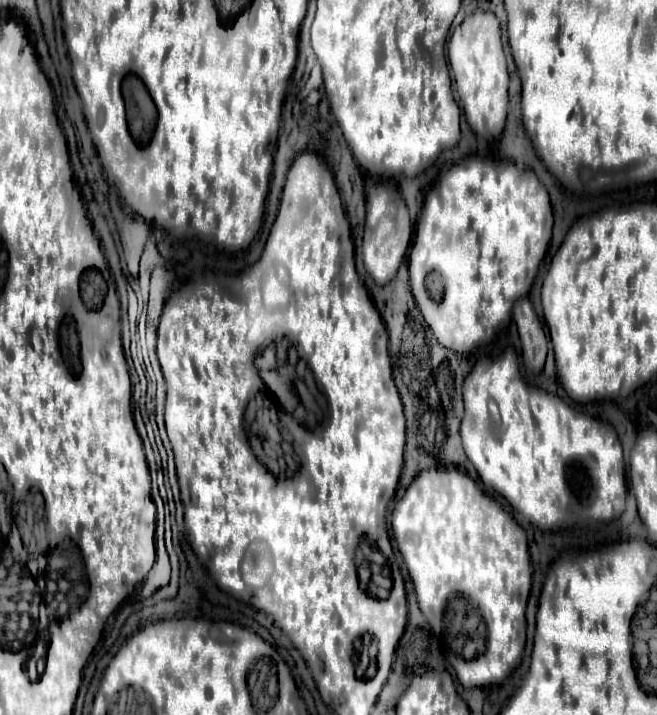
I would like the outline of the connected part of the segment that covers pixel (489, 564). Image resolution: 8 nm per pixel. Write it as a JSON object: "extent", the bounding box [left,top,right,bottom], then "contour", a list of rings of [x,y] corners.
{"extent":[393,465,531,687],"contour":[[[445,465],[445,467],[435,467],[435,469],[423,469],[413,483],[407,487],[405,495],[397,501],[395,509],[393,509],[393,539],[394,553],[396,561],[400,566],[401,574],[405,581],[405,588],[408,598],[408,623],[411,619],[417,619],[419,625],[429,627],[431,633],[440,636],[443,632],[443,612],[447,603],[457,595],[463,595],[465,599],[469,599],[471,603],[475,603],[476,607],[481,607],[481,615],[485,615],[485,623],[489,627],[489,643],[485,645],[485,651],[481,655],[477,655],[477,659],[455,659],[451,665],[455,667],[455,673],[461,681],[463,687],[483,687],[483,685],[493,685],[493,683],[501,683],[521,661],[523,655],[523,647],[525,647],[525,607],[527,607],[527,599],[529,599],[529,591],[531,591],[531,561],[529,561],[529,549],[527,549],[527,537],[525,531],[521,529],[521,525],[515,523],[515,519],[501,507],[499,501],[495,501],[493,497],[487,497],[485,491],[475,483],[475,479],[471,479],[465,471],[459,471],[455,465]]]}

